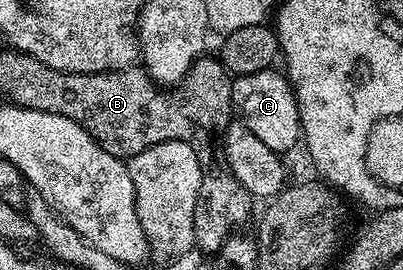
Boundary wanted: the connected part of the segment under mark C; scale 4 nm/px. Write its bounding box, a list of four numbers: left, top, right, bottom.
[232,69,301,153]

